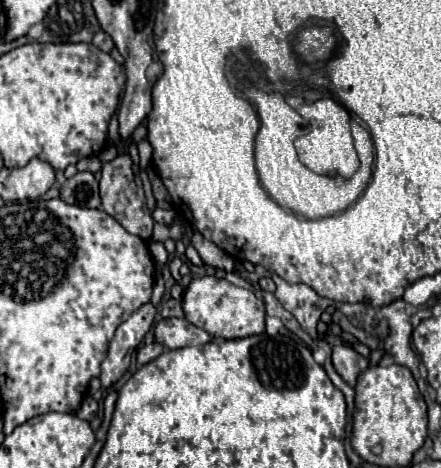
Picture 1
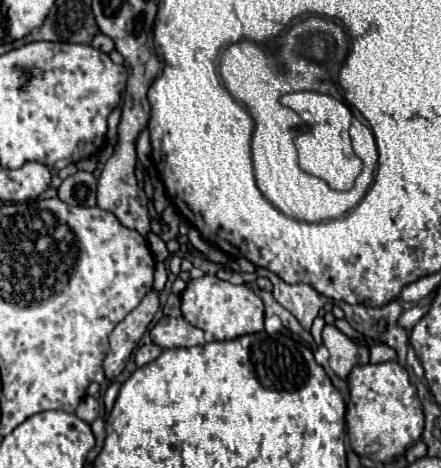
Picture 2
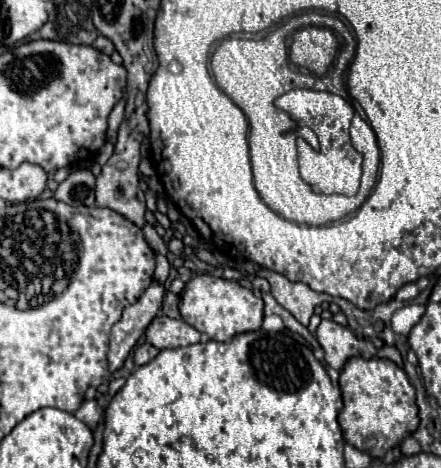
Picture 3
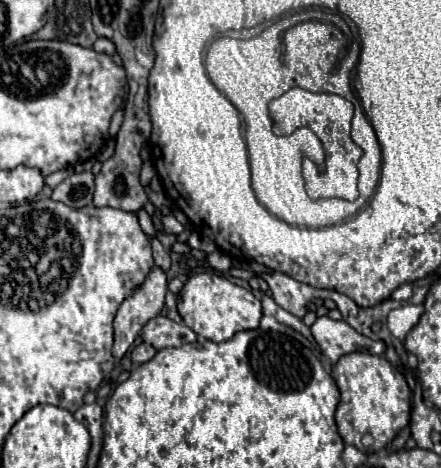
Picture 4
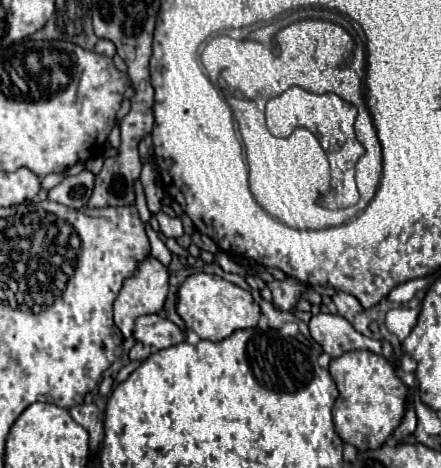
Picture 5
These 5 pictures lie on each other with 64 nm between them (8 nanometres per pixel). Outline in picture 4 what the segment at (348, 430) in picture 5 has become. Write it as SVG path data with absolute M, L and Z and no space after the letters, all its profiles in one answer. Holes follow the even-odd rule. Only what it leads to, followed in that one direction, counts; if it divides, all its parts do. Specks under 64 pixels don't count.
M368 352L346 354L338 360L332 374L342 396L336 408L336 424L346 444L352 444L362 452L378 452L410 424L410 386L402 372L394 368L384 356L372 356Z

